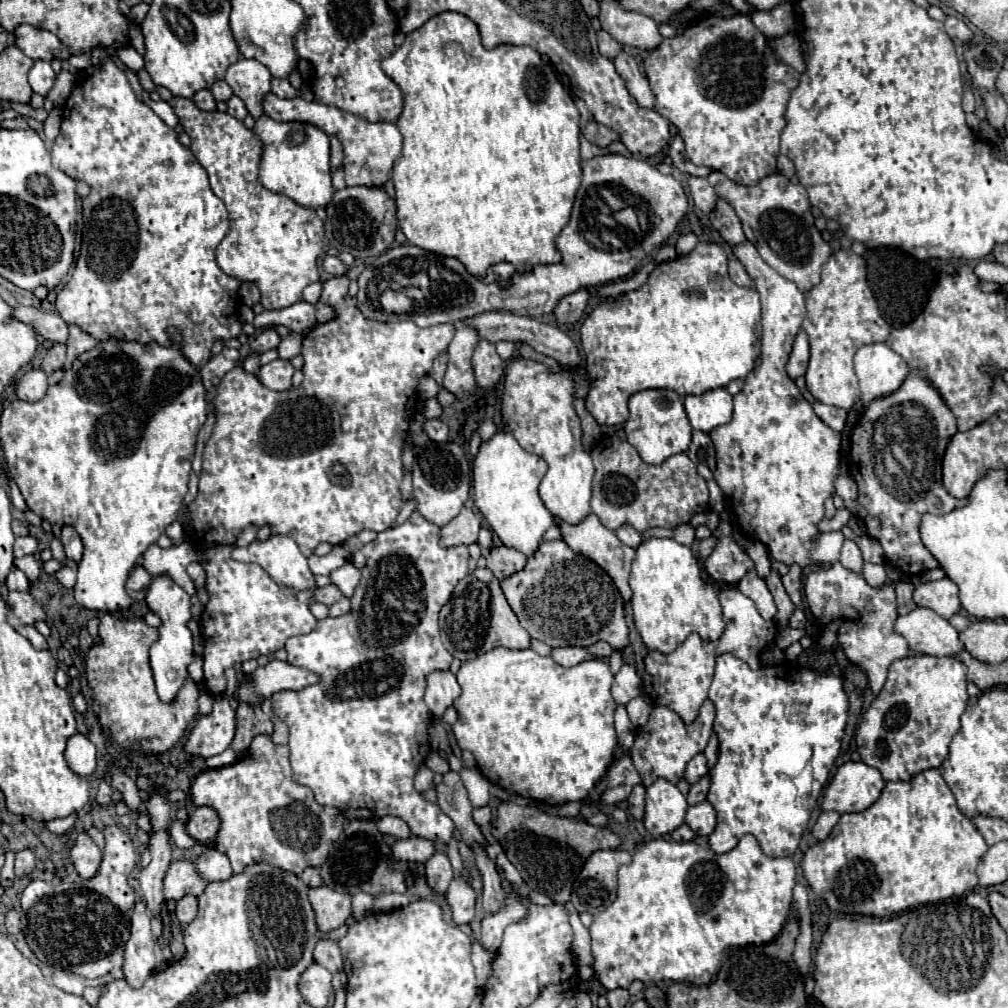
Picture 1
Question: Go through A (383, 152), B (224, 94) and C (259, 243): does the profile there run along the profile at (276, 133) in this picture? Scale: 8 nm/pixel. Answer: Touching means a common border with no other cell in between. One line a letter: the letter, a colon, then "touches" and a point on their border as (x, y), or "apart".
A: touches (297, 121)
B: apart
C: touches (267, 188)

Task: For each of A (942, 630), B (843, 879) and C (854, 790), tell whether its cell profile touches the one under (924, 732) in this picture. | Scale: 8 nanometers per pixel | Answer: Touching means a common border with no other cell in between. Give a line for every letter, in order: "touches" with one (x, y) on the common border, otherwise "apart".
A: touches (933, 655)
B: touches (914, 775)
C: touches (875, 769)

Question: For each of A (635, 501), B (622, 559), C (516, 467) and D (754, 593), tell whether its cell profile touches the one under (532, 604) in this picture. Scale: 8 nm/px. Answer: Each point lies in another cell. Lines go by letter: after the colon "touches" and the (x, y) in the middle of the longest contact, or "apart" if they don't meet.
A: apart
B: touches (598, 566)
C: touches (535, 550)
D: apart

